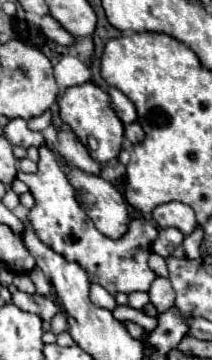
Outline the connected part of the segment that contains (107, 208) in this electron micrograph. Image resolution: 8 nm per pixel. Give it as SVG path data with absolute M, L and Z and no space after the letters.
M64 169L70 183L76 189L76 199L86 215L94 221L96 229L110 239L118 239L130 225L128 205L114 185L108 181L88 175L80 169Z

